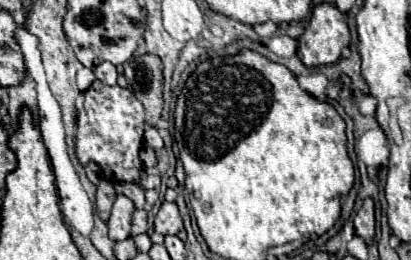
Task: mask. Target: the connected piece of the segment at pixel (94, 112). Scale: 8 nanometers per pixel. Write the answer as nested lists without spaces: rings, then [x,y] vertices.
[[[94,81],[88,91],[84,91],[84,105],[78,111],[76,121],[76,157],[82,165],[94,161],[100,169],[104,179],[112,183],[122,181],[138,181],[142,173],[140,161],[140,141],[144,135],[144,107],[134,97],[130,89],[120,85],[106,85],[102,81]]]

